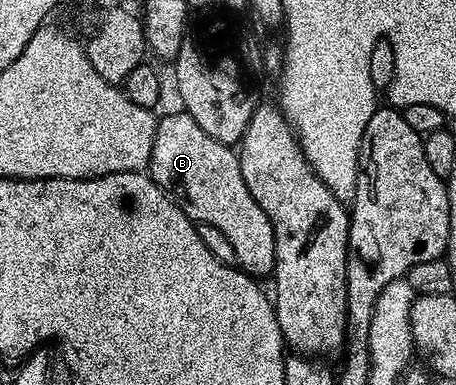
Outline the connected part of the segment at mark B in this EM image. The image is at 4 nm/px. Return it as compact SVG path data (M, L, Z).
M188 113L176 116L164 116L158 119L156 136L152 140L152 156L148 173L154 179L161 190L165 190L171 198L177 202L191 220L196 224L212 224L212 228L220 228L232 248L238 253L237 265L251 276L258 274L273 275L274 253L274 229L260 204L252 200L252 192L248 192L248 184L244 184L244 176L240 172L240 160L234 146L220 144L220 140L212 140L196 120Z

